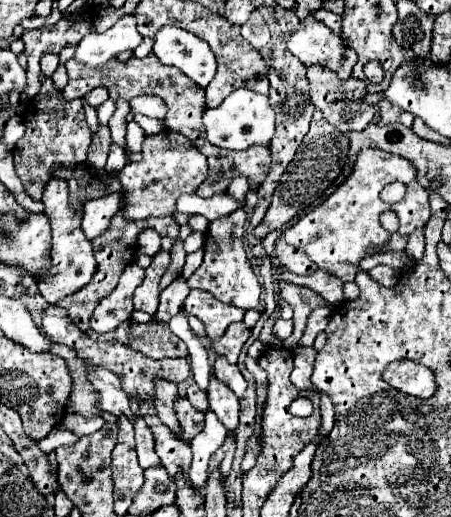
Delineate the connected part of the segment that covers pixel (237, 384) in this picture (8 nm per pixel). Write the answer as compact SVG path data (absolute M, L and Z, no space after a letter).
M222 357L216 359L216 363L214 363L214 375L216 375L218 381L226 383L234 391L236 397L244 395L248 383L246 383L244 375L238 371L238 367L232 365L232 363L228 363L228 359L222 359Z

